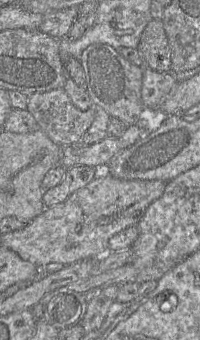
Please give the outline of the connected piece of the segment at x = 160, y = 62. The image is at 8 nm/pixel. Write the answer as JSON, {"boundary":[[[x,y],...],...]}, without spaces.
{"boundary":[[[152,19],[141,34],[137,50],[144,66],[157,72],[171,71],[170,47],[162,19]]]}

